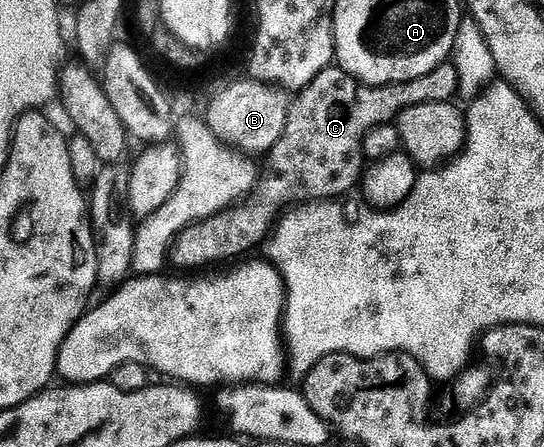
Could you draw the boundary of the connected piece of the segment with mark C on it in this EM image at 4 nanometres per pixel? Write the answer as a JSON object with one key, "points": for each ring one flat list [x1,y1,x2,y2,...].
{"points":[[450,62,436,66,436,70,418,80,388,84,384,88,361,84,343,68,325,68,312,78,308,87,293,97,284,134,280,134,280,142,265,153,266,169,263,172,261,169,252,196,262,216,258,216,256,209,249,208,249,203,239,202,217,216,192,225,175,240,172,264,178,268,206,268,210,260,230,260,233,256,242,256,262,239,262,243,267,239,274,224,274,211,281,204,301,206,353,193,350,191,359,187,364,175,362,139,367,132,371,132,377,124,393,121,405,108,416,104,444,104,458,95,458,72]]}

